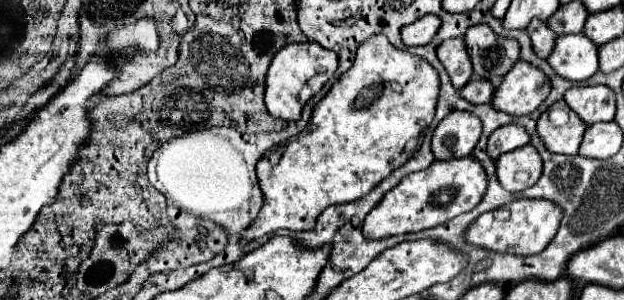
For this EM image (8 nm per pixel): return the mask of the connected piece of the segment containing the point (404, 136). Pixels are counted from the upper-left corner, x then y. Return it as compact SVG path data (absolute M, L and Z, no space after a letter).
M374 35L366 39L358 47L352 67L340 75L328 95L314 107L308 127L294 139L286 141L280 163L272 165L270 161L262 159L256 165L258 181L266 201L250 229L242 233L242 239L254 241L278 229L310 231L326 207L336 203L350 203L368 195L382 179L386 179L394 169L404 165L416 153L416 149L408 149L408 141L418 139L432 123L438 93L440 75L424 57L396 49L386 35Z

